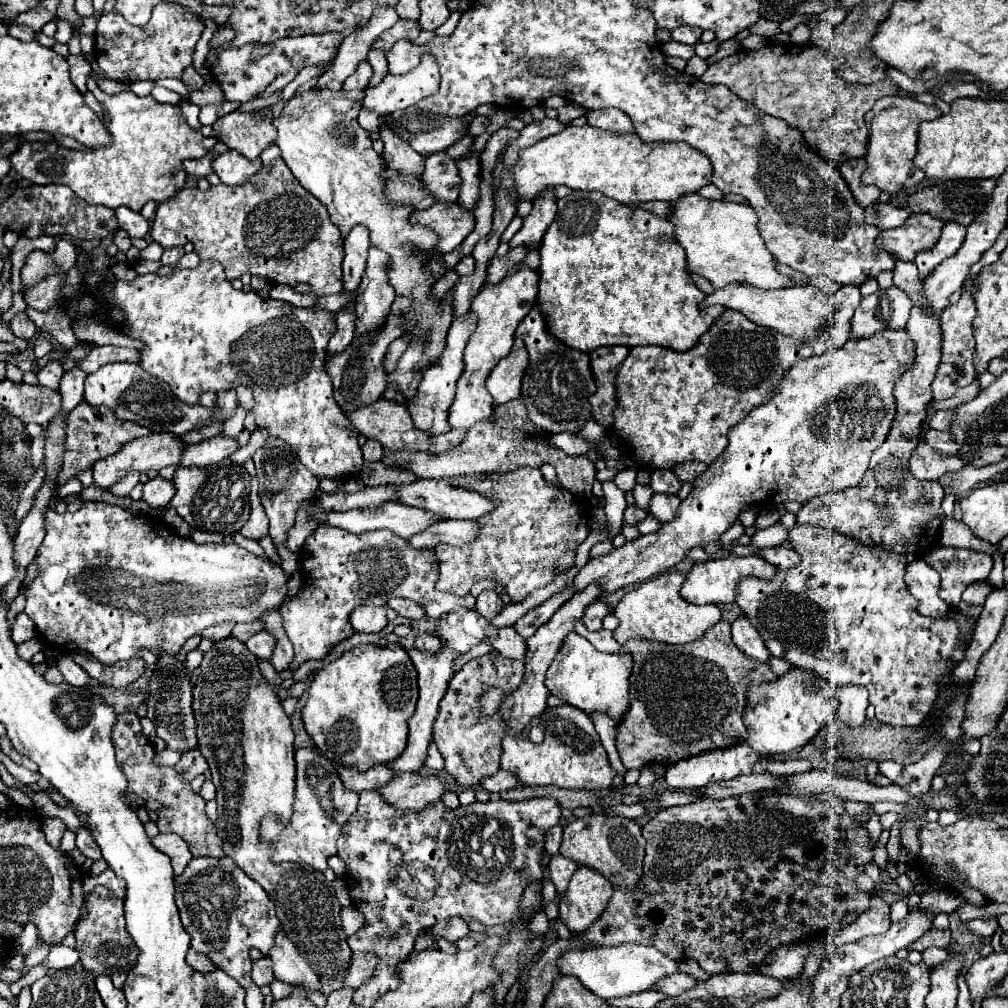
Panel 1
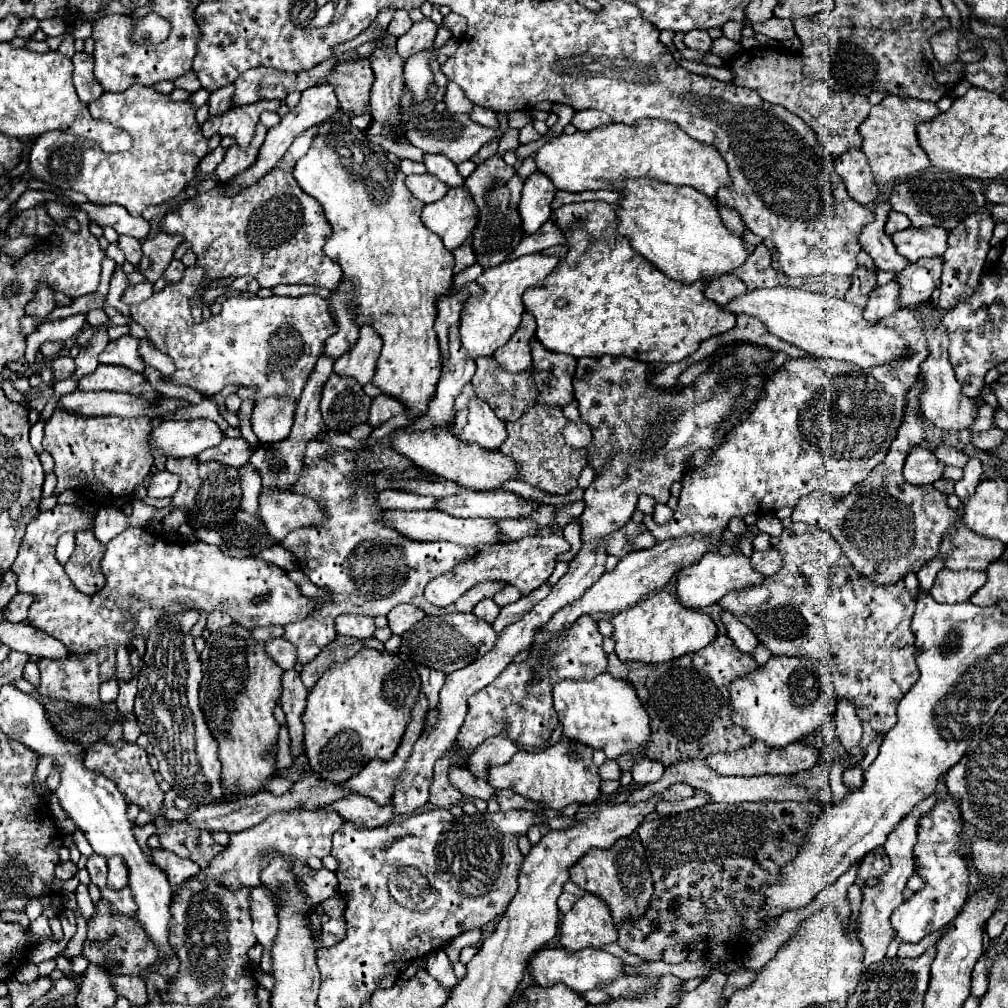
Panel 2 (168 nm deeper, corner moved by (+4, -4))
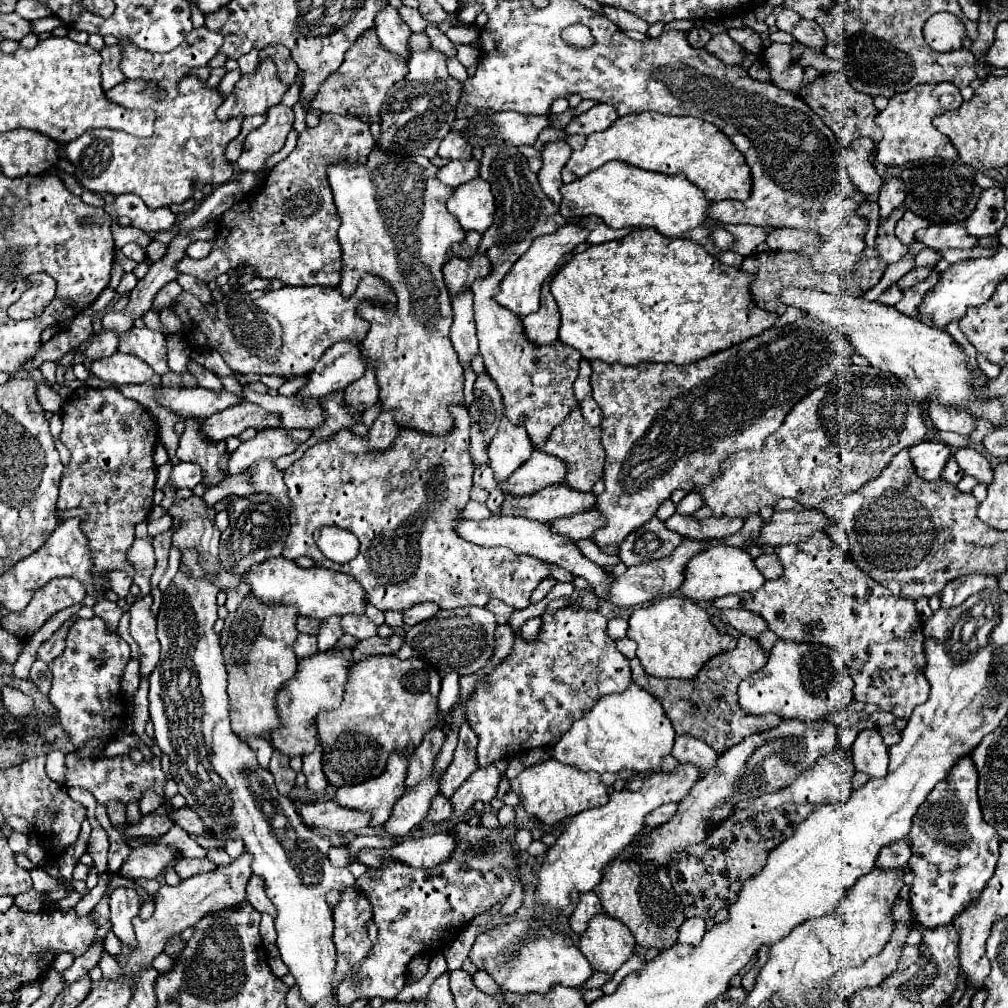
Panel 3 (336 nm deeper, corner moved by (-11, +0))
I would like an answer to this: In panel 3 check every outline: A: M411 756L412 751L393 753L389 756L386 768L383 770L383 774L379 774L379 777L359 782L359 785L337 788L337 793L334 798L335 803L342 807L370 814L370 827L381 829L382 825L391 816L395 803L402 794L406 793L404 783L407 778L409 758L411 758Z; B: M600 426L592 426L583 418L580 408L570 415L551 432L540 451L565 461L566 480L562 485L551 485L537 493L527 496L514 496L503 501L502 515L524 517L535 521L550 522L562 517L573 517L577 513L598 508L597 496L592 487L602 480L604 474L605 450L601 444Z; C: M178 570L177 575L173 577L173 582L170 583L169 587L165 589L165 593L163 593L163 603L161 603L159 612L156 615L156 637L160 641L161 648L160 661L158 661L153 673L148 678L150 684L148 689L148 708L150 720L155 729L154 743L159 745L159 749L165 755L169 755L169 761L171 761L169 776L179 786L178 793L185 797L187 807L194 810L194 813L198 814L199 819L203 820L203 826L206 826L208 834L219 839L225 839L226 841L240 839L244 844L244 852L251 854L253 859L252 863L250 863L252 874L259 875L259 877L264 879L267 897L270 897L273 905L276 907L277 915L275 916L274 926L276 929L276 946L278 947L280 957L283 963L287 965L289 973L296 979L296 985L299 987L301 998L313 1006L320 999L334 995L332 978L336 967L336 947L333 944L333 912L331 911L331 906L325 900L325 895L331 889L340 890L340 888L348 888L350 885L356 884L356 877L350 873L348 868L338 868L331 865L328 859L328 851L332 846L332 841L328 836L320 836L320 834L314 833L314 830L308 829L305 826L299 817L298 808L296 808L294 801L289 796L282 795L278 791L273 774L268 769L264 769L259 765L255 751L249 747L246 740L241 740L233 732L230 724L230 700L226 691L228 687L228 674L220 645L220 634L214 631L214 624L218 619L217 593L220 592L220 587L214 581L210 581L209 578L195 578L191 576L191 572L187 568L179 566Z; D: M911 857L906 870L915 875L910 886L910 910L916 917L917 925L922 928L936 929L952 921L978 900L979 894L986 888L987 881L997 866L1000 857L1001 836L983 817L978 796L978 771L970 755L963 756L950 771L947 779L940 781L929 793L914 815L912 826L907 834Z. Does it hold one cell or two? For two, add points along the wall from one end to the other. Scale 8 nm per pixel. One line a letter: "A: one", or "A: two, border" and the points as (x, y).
A: one
B: two, border (564, 484), (566, 483), (580, 491), (591, 491)
C: one
D: one

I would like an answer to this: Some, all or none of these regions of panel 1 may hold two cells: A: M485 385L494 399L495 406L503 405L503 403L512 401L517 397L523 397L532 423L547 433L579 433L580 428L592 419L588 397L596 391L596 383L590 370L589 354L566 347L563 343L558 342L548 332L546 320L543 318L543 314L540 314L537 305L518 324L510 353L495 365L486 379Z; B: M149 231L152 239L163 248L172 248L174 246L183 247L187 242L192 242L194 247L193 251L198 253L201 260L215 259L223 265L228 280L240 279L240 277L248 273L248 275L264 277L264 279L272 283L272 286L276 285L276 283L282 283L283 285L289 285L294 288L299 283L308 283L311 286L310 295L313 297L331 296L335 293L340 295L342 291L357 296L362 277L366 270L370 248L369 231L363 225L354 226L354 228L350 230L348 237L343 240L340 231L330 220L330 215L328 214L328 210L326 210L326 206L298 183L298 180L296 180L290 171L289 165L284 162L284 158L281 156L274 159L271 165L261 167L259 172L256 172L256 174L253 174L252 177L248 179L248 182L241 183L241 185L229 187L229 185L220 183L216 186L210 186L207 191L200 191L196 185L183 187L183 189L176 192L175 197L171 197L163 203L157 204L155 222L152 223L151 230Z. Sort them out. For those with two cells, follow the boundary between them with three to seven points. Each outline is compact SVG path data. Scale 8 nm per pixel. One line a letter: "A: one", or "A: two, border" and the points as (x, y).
A: two, border (515, 336), (522, 340), (529, 361), (521, 379), (521, 396)
B: two, border (344, 240), (341, 263), (343, 290)

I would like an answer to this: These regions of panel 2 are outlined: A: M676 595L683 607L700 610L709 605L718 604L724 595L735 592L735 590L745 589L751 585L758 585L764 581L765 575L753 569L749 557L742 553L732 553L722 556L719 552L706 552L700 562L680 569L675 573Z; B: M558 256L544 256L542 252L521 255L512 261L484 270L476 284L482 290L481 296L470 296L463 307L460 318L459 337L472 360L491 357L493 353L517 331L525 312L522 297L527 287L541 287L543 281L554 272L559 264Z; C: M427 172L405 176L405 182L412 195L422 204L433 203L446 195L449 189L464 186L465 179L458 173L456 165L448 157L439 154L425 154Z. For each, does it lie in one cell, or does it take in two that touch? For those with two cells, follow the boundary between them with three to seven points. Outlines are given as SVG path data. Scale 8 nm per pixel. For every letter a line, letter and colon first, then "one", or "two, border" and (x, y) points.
A: one
B: one
C: two, border (426, 172), (436, 176), (449, 187)

